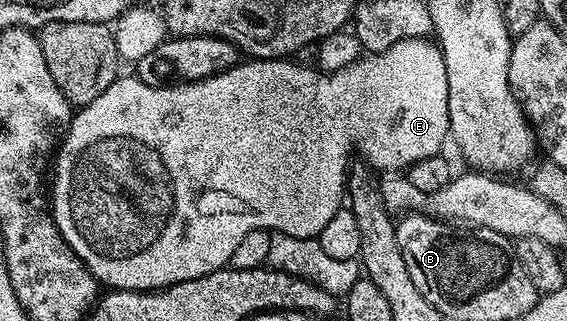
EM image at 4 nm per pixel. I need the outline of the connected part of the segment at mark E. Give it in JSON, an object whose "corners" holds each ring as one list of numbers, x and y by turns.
{"corners":[[429,38,396,41,396,45,392,45,388,49,363,54,356,62,348,64,347,67,341,67,339,71,331,71,329,73,321,69,315,69,313,66,311,66,312,68,297,67,296,64,290,62,294,61,291,61,286,57,280,59,251,58,249,61,239,61,234,67,228,68,227,71,218,72,215,75,208,76,207,79,178,81,176,82,178,84,176,84,175,87,164,87,168,85,156,85,160,87,153,87,152,84,145,83,142,79,126,79,126,77,120,77,112,85,108,85,108,89,104,89,104,93,100,93,100,97,96,97,96,101,92,101,87,107,81,108,81,110,71,118,70,127,62,137,62,142,56,152,56,158,53,160,52,167,60,167,60,162,62,162,64,171,68,171,68,169,72,167,72,163,76,161,76,157,78,157,80,161,86,161,86,159,90,157,90,161,96,163,94,197,78,195,80,199,86,201,86,207,88,207,88,215,90,215,90,219,88,219,86,223,82,223,80,219,76,219,76,229,74,229,74,231,76,231,76,233,96,233,96,235,92,235,92,237,96,237,96,241,88,241,88,243,96,243,96,251,100,251,100,255,98,255,98,253,94,253,94,255,86,255,86,259,84,260,84,257,80,257,80,261,84,261,86,268,97,277,101,284,104,284,107,288,115,291,157,291,163,287,171,287,177,283,192,281,196,277,204,277,208,273,216,273,217,271,223,270,223,268,231,262,237,246,240,245,241,241,243,241,248,233,262,228,266,228,266,230,271,233,291,235,294,239,313,239,320,233,320,229,324,222,324,213,339,210,339,208,343,206,344,192,348,187,348,164,351,162,350,150,352,150,353,147,363,155,359,156,361,156,361,158,365,160,375,172,402,173,412,165,416,165,416,161,424,161,428,157,439,154,439,152,443,150,442,146,444,146,445,143,448,143,448,136,450,133,450,118,448,117,448,77,446,76,446,70,444,69,442,48,438,46,437,42,431,41]]}

